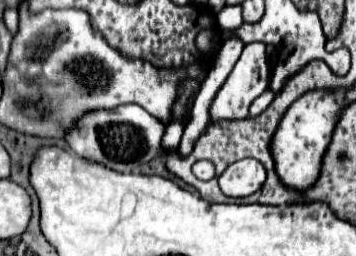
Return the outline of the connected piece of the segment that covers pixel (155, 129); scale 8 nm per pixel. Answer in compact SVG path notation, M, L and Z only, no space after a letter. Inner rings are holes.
M129 104L129 106L119 106L117 110L89 112L87 116L81 118L77 128L73 128L67 134L67 144L79 158L97 162L101 166L109 166L115 172L135 172L153 158L175 152L175 148L171 150L163 148L161 144L163 134L165 126L157 122L157 118L153 118L141 106Z

